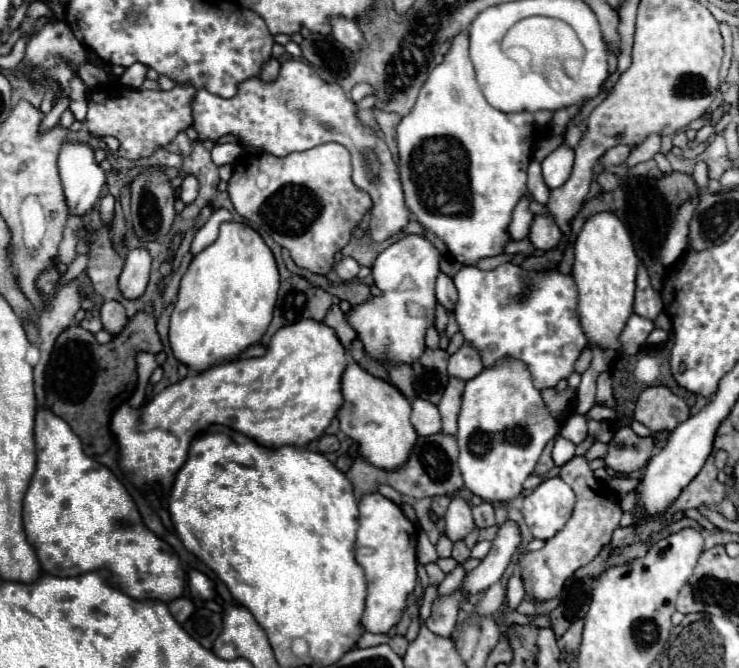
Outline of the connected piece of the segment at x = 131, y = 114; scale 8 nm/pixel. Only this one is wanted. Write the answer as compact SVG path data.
M174 85L170 91L146 91L126 89L120 97L106 97L106 93L92 93L88 101L86 127L92 135L112 135L120 139L118 157L140 159L152 155L156 147L170 143L180 131L192 125L192 97L196 89L192 85Z

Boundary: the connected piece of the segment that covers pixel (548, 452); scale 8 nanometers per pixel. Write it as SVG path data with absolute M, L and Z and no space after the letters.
M556 437L544 447L544 451L542 451L542 455L540 455L538 463L536 463L534 475L544 475L544 473L548 473L548 471L554 467L554 461L552 461L552 447L554 447L554 441L556 441Z

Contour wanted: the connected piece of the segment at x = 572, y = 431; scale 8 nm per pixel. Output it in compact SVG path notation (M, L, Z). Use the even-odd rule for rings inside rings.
M572 414L560 429L560 435L578 445L588 436L587 419L583 415Z

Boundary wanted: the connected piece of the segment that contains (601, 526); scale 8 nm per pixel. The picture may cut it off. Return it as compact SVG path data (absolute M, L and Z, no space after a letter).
M574 457L570 459L562 471L560 477L572 487L576 493L576 507L568 523L552 537L546 541L546 545L540 551L526 553L518 559L520 575L524 581L524 587L528 589L528 595L532 601L548 601L560 593L564 587L564 581L580 567L590 563L604 545L610 543L612 533L616 527L620 527L620 517L622 509L618 505L618 499L610 499L608 495L598 493L598 481L594 473L588 467L588 461L584 457Z

